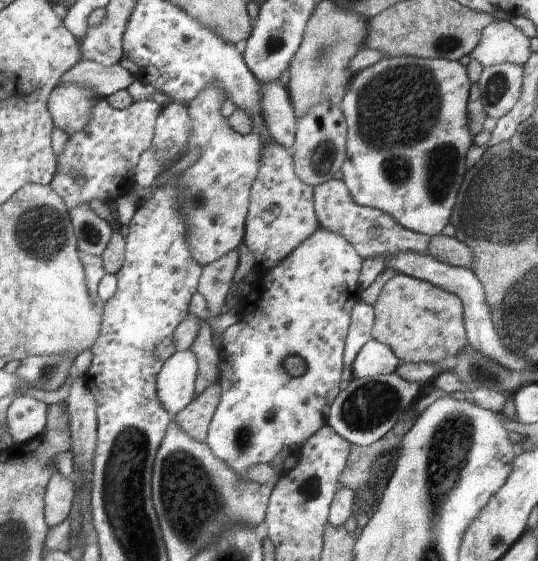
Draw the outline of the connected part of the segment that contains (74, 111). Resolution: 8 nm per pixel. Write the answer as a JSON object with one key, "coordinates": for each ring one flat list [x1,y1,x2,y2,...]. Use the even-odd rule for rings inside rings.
{"coordinates":[[76,83,58,85,50,99,51,115,56,125,69,136,87,131,94,118,95,107,103,98,91,87]]}

